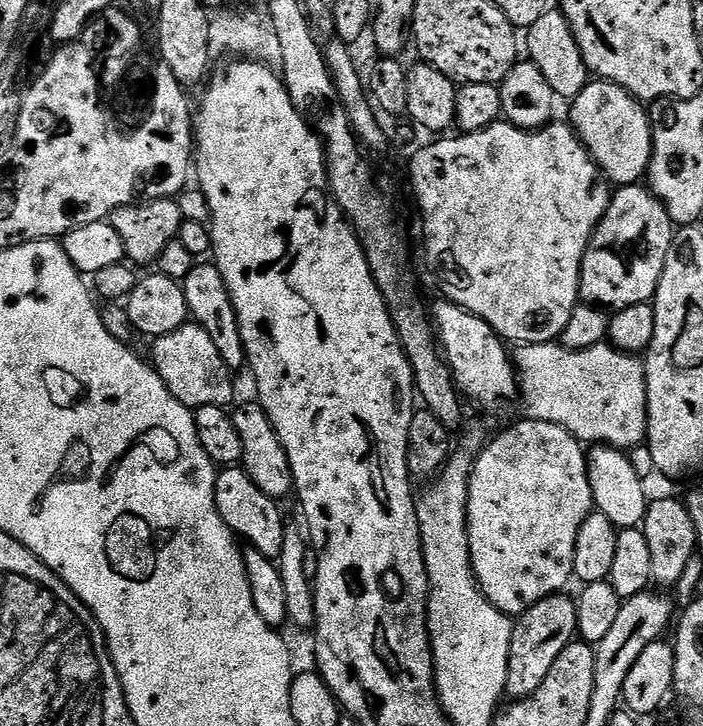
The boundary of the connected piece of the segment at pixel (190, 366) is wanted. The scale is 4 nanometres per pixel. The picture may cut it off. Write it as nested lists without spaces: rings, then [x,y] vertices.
[[[194,322],[183,324],[181,328],[170,334],[155,337],[151,344],[150,363],[162,378],[166,390],[170,390],[170,394],[174,394],[178,402],[193,410],[202,406],[227,409],[233,403],[233,373],[226,366],[226,362],[222,362],[222,354],[218,354],[218,346],[214,346],[210,334],[206,334],[202,326]]]

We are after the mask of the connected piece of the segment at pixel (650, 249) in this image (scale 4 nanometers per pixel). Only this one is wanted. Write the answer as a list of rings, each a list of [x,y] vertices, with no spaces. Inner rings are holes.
[[[640,184],[617,187],[584,255],[580,271],[581,301],[605,310],[649,303],[662,278],[673,231],[668,212],[647,187]]]

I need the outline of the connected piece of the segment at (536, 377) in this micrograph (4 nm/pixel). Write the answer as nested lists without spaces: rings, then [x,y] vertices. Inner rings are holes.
[[[559,342],[521,344],[515,349],[514,363],[518,373],[518,392],[524,396],[523,415],[530,420],[562,426],[575,439],[588,446],[607,446],[621,450],[639,448],[648,435],[646,406],[646,374],[644,360],[631,352],[622,352],[611,343],[595,344],[593,348],[571,352]]]

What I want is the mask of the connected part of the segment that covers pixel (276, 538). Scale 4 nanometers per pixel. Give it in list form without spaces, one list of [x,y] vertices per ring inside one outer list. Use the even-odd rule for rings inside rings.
[[[228,466],[216,477],[214,486],[214,502],[218,506],[218,514],[224,520],[224,524],[247,547],[258,550],[258,554],[266,554],[266,558],[279,561],[282,554],[282,538],[286,527],[286,519],[280,513],[281,505],[272,500],[246,474],[243,467]]]

